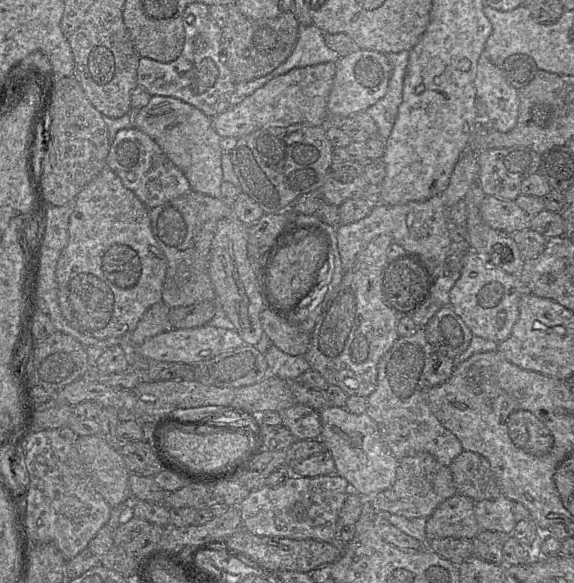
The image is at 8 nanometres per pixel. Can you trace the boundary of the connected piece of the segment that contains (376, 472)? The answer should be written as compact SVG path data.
M327 406L319 411L319 415L322 425L319 439L325 450L332 455L336 473L348 481L352 491L357 492L365 499L389 489L394 484L399 460L392 454L380 434L377 424L367 413L355 414L345 407Z

